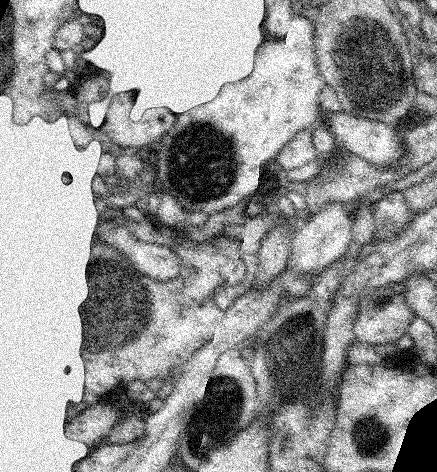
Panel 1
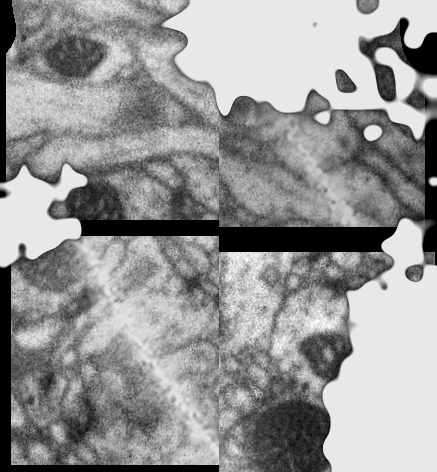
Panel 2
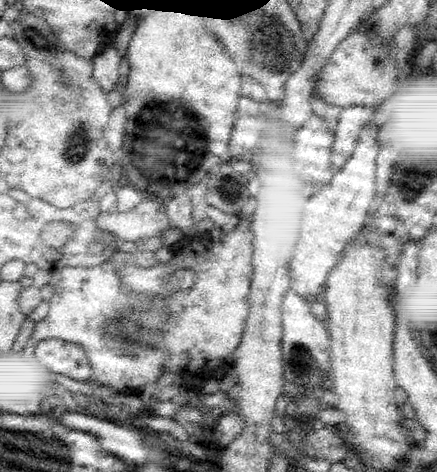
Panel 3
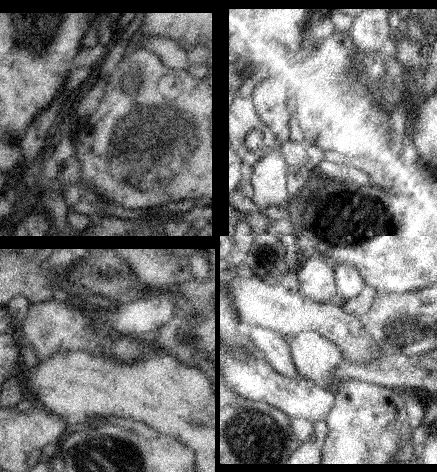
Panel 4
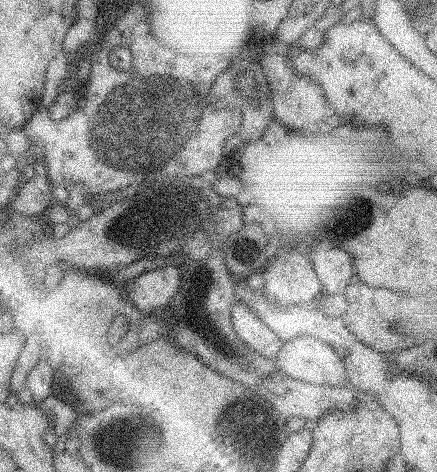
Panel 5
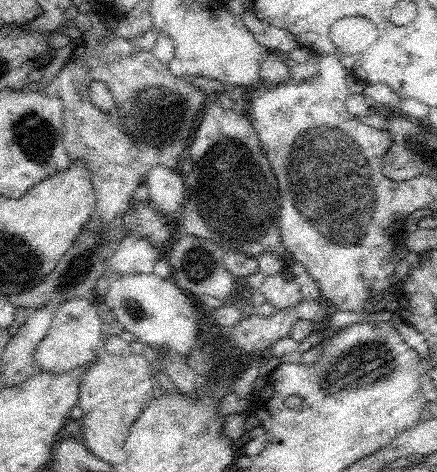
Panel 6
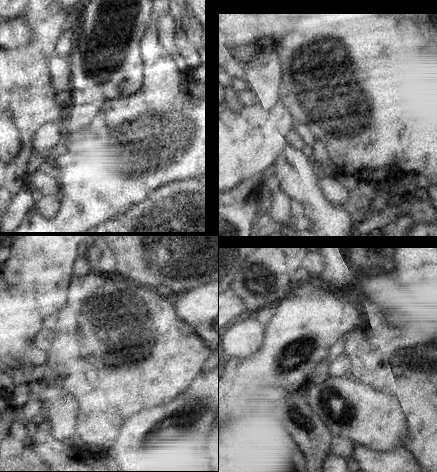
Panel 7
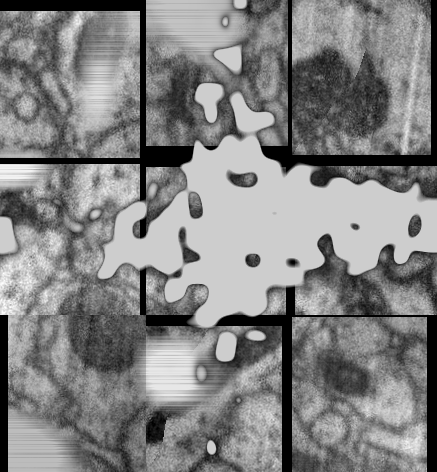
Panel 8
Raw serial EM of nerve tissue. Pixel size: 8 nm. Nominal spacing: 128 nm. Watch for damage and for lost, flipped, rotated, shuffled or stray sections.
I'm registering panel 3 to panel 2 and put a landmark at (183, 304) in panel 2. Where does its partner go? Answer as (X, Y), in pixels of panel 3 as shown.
(77, 304)

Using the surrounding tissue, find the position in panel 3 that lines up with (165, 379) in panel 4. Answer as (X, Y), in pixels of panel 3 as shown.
(351, 268)

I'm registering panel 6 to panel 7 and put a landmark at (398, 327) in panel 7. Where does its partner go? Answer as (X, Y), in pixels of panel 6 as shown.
(104, 414)

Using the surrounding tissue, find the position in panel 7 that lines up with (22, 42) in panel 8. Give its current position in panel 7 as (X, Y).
(30, 31)

